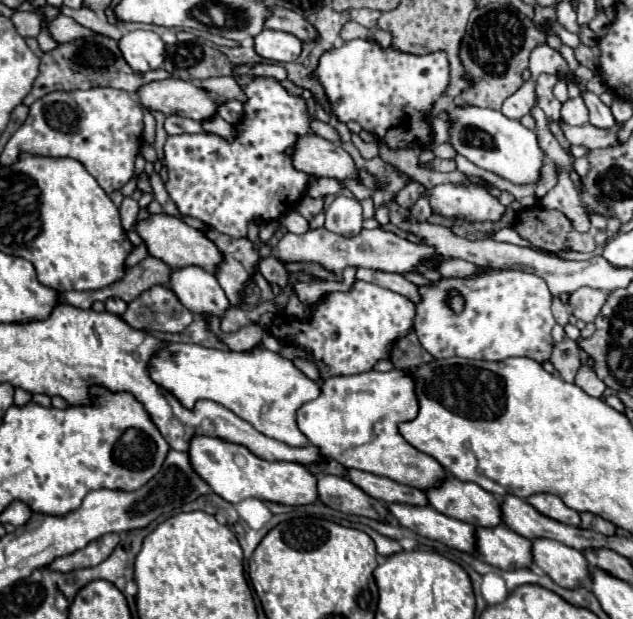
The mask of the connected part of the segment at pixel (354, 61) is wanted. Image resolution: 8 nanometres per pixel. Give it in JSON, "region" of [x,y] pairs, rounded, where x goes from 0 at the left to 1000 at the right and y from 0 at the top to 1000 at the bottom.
{"region":[[[556,63],[515,82],[502,95],[493,124],[506,131],[534,195],[562,195],[575,212],[591,215],[616,241],[638,241],[651,231],[673,237],[686,218],[676,186],[686,163],[705,150],[711,105],[701,82],[651,89],[622,79],[603,79],[597,66]]]}

